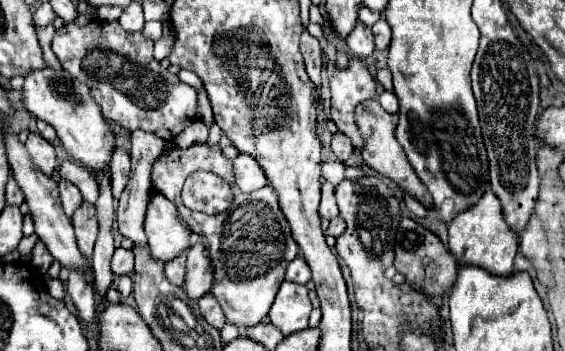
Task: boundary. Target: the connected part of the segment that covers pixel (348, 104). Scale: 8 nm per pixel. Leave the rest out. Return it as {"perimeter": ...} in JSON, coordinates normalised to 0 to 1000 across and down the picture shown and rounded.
{"perimeter":[[[618,165],[614,188],[604,194],[593,182],[589,217],[582,222],[586,251],[586,342],[621,393],[625,416],[642,422],[642,387],[628,353],[628,302],[642,285],[664,274],[664,228],[650,182],[635,165]]]}

